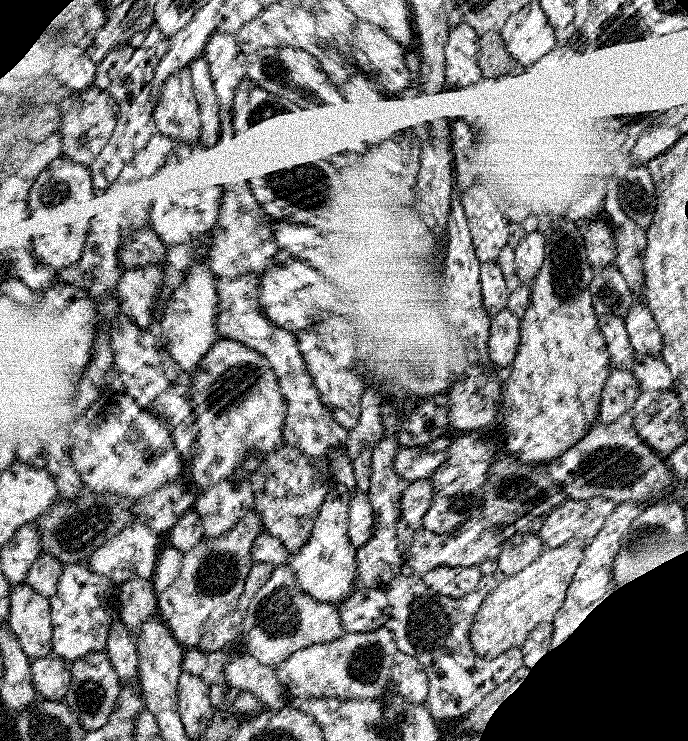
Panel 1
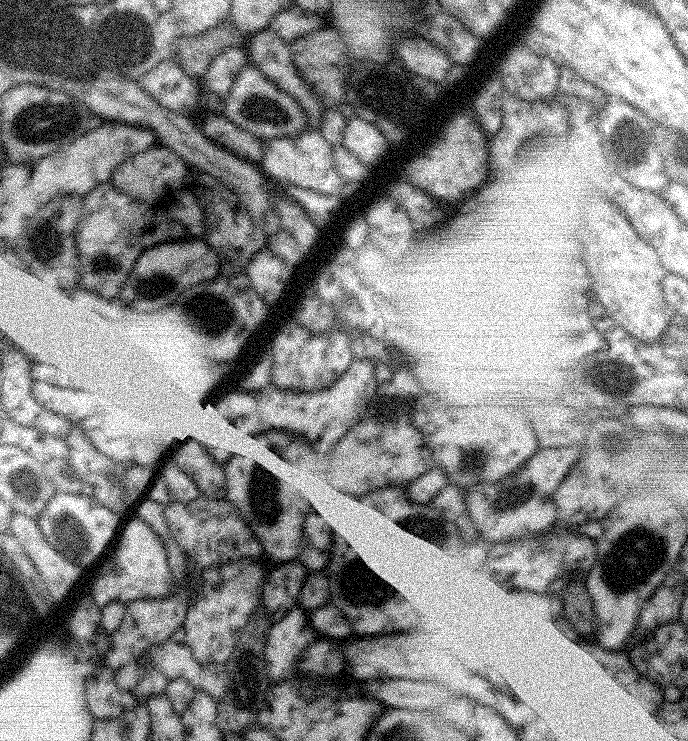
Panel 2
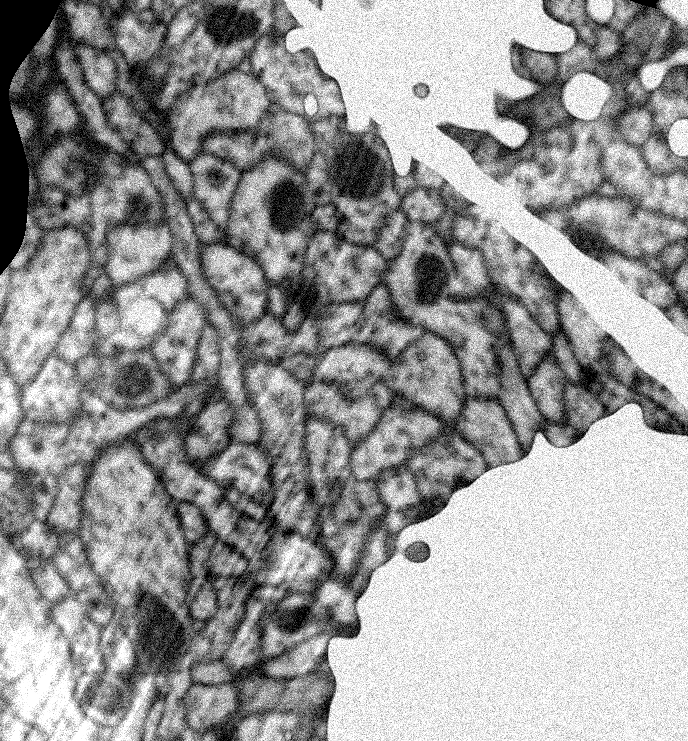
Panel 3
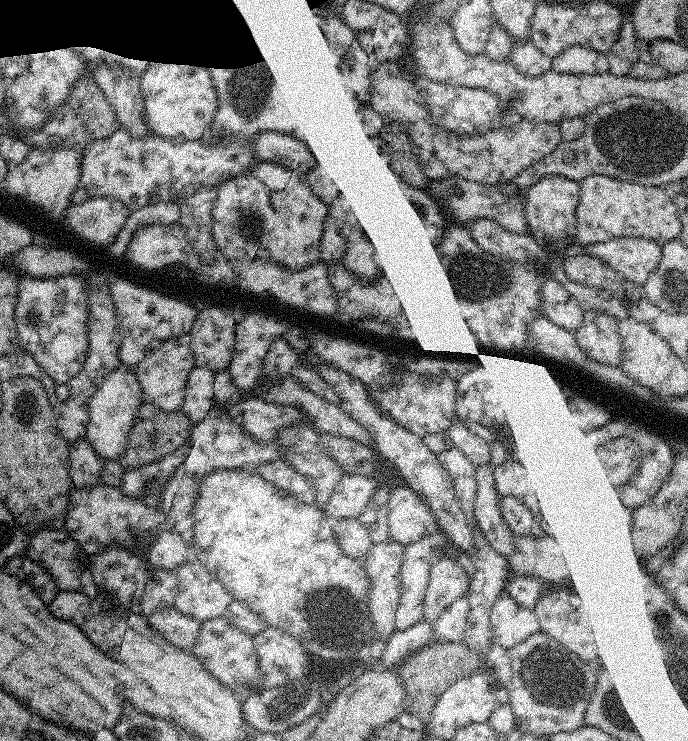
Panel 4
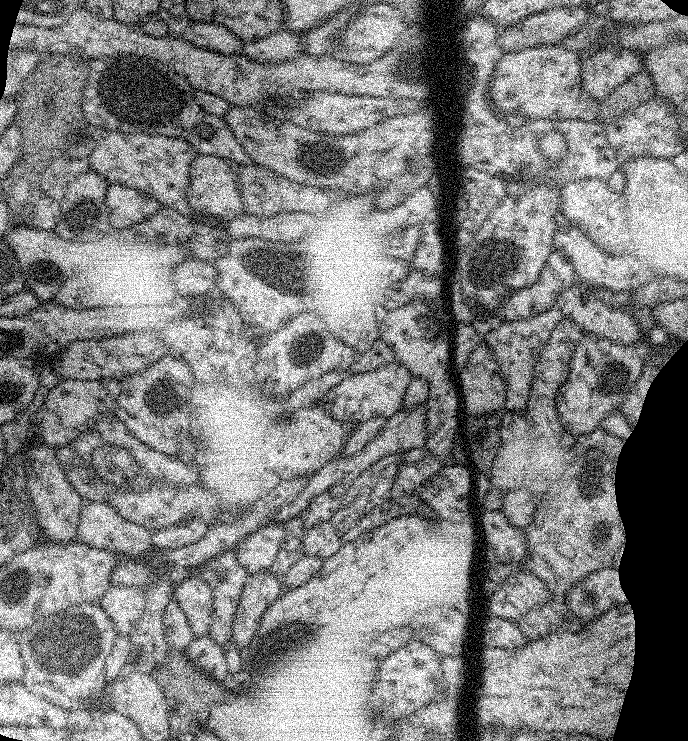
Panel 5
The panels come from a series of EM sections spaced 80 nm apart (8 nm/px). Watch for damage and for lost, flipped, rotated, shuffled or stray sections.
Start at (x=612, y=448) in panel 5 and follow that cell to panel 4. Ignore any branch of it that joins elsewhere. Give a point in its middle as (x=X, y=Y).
(x=4, y=366)

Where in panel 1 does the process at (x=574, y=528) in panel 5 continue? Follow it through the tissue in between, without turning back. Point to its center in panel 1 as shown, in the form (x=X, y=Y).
(x=534, y=594)

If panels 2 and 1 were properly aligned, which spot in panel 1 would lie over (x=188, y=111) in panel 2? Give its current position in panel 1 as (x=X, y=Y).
(x=455, y=80)

